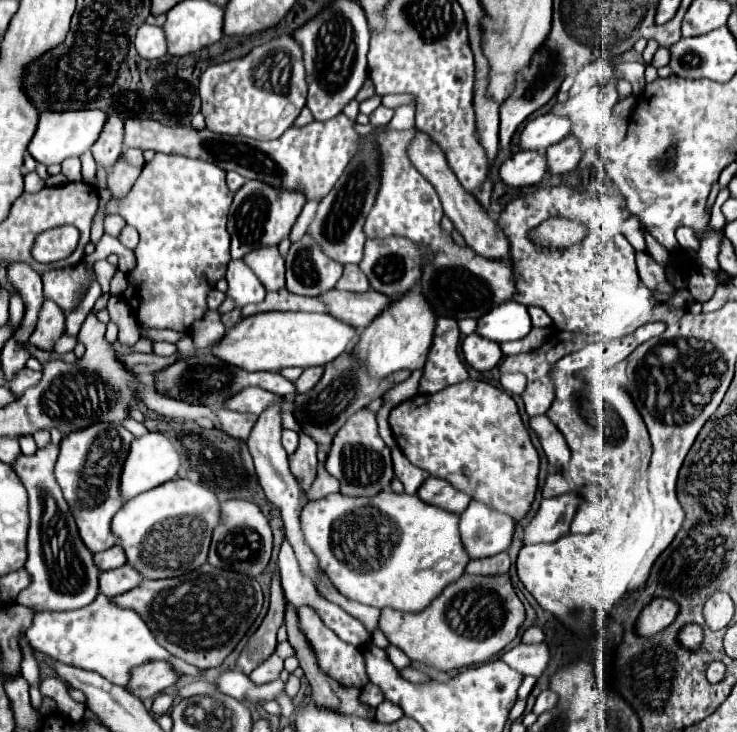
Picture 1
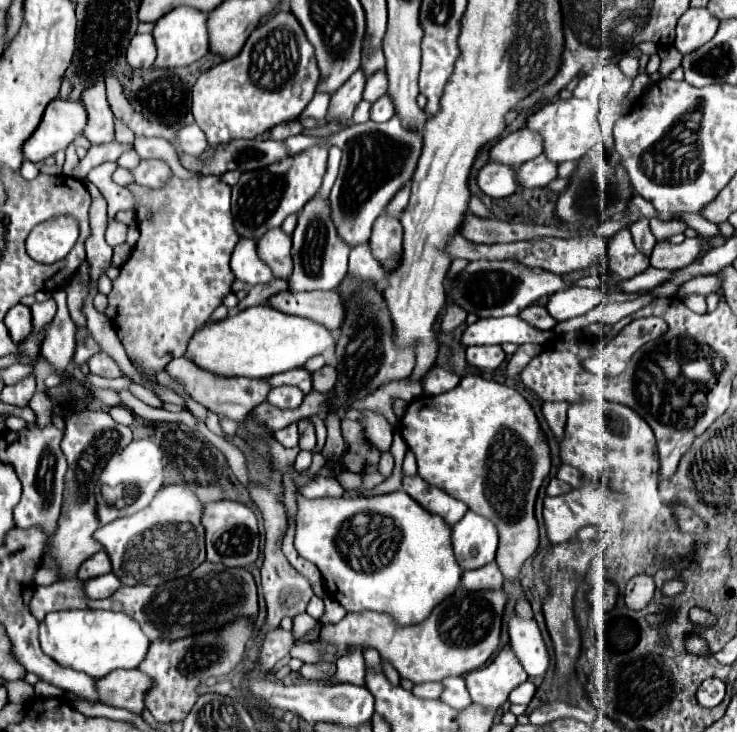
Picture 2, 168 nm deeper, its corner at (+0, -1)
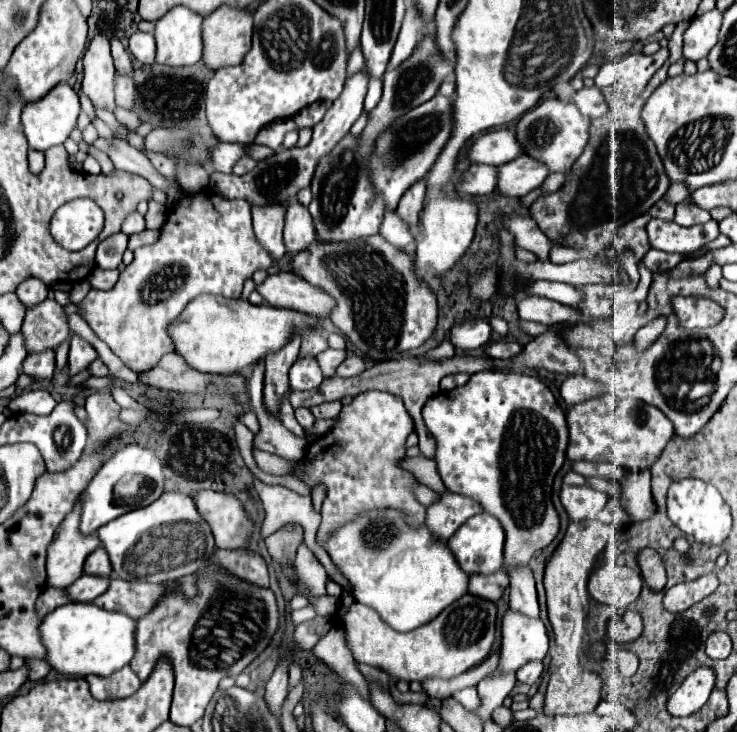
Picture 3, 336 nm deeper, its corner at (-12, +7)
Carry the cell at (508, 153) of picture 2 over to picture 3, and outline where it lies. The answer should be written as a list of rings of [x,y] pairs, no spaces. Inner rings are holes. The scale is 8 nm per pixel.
[[[502,128],[482,134],[470,148],[470,160],[476,164],[490,164],[500,166],[510,160],[516,160],[524,154],[522,144],[514,128]]]

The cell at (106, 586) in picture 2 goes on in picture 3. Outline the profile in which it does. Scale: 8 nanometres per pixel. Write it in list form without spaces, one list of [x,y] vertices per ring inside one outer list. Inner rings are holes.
[[[84,574],[80,576],[80,580],[76,580],[72,586],[66,588],[68,596],[72,596],[74,602],[92,602],[94,598],[98,598],[100,594],[104,594],[110,588],[112,576],[104,578],[104,576],[90,576]]]

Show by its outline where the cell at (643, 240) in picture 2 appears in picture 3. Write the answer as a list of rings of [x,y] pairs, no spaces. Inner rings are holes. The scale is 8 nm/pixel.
[[[660,200],[658,204],[654,204],[654,206],[650,208],[650,216],[652,216],[652,218],[666,220],[666,222],[672,222],[672,220],[674,220],[674,206],[672,206],[672,204],[666,204],[664,200]]]

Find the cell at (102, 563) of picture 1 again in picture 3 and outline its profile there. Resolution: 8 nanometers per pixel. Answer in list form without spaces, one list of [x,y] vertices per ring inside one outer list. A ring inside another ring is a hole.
[[[100,546],[92,556],[88,556],[88,562],[84,564],[84,574],[96,574],[96,576],[110,576],[112,574],[112,564],[108,552]]]

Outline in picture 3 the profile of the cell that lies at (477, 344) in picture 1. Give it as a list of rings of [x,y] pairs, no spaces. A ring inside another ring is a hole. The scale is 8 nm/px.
[[[490,342],[486,346],[486,354],[490,358],[500,358],[500,360],[508,360],[508,358],[516,356],[520,350],[522,350],[522,346],[516,342]]]

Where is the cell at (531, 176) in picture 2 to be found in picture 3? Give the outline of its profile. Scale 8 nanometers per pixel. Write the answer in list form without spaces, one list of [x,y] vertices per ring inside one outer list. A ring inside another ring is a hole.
[[[526,154],[520,156],[518,160],[502,164],[498,172],[500,172],[498,190],[506,196],[516,196],[516,198],[526,196],[530,190],[542,186],[542,182],[550,174],[544,162],[534,160]]]

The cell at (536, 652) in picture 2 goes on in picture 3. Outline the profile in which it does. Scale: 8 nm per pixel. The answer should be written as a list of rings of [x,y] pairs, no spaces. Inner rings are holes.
[[[526,568],[524,572],[508,572],[508,574],[512,580],[512,584],[510,584],[510,610],[524,614],[524,616],[540,618],[532,570]]]

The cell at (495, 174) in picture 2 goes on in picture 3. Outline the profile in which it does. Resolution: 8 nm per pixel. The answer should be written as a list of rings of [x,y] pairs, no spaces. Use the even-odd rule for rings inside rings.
[[[472,164],[460,182],[462,194],[492,194],[498,188],[498,168],[488,164]]]

